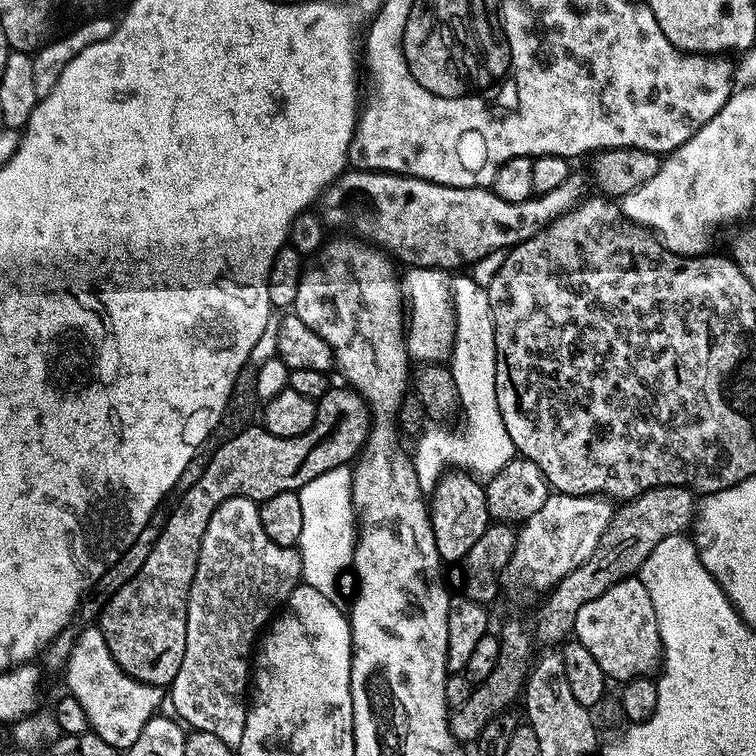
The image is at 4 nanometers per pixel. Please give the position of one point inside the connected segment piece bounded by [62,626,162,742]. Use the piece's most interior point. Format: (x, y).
(117, 706)

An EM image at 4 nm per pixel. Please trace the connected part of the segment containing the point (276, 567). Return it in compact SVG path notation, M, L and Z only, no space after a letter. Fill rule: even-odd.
M239 496L222 502L222 506L214 510L214 518L210 518L210 526L206 526L206 534L202 538L202 550L188 595L186 650L182 666L178 666L178 674L170 685L172 704L177 712L175 715L189 729L214 734L231 746L242 742L242 730L246 730L246 697L250 692L250 661L254 656L254 645L262 629L301 580L299 551L283 548L266 538L257 501Z

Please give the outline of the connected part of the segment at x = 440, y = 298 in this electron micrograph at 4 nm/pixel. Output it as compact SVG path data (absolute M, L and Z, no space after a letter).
M408 268L402 276L402 288L406 297L406 304L410 312L406 314L405 348L409 357L419 363L445 361L452 351L455 336L456 313L452 309L452 293L447 276L438 268Z

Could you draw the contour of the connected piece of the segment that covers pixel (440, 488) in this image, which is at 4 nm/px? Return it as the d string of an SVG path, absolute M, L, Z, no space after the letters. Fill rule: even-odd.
M468 474L448 475L435 485L437 488L432 506L430 505L430 521L434 530L434 546L438 550L441 561L445 565L459 565L466 558L466 554L470 554L474 542L482 538L482 534L490 523L490 517L484 493L485 485Z

